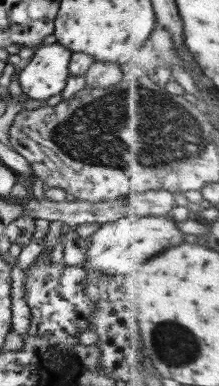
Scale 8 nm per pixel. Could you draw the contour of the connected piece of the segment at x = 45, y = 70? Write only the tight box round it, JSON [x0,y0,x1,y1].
[18,42,71,101]

